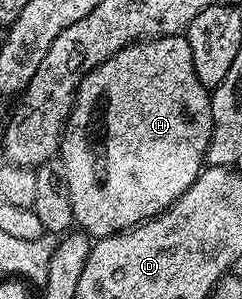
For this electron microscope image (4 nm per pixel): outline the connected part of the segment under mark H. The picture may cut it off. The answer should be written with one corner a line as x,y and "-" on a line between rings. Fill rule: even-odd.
186,35
157,36
153,40
131,44
117,54
113,54
104,64
99,64
93,71
86,73
83,81
79,83
79,89
75,92
75,105
71,107
71,113
67,116
63,129
63,138
59,141
57,160
63,166
62,177
67,182
75,224
88,236
102,238
112,236
114,232
134,228
136,224
143,224
146,220
161,215
170,204
177,202
177,198
181,198
181,194
185,194
185,190
189,190
189,186
193,186
193,182
203,171
210,141
211,97
208,89
204,88
193,70
193,50
189,50

